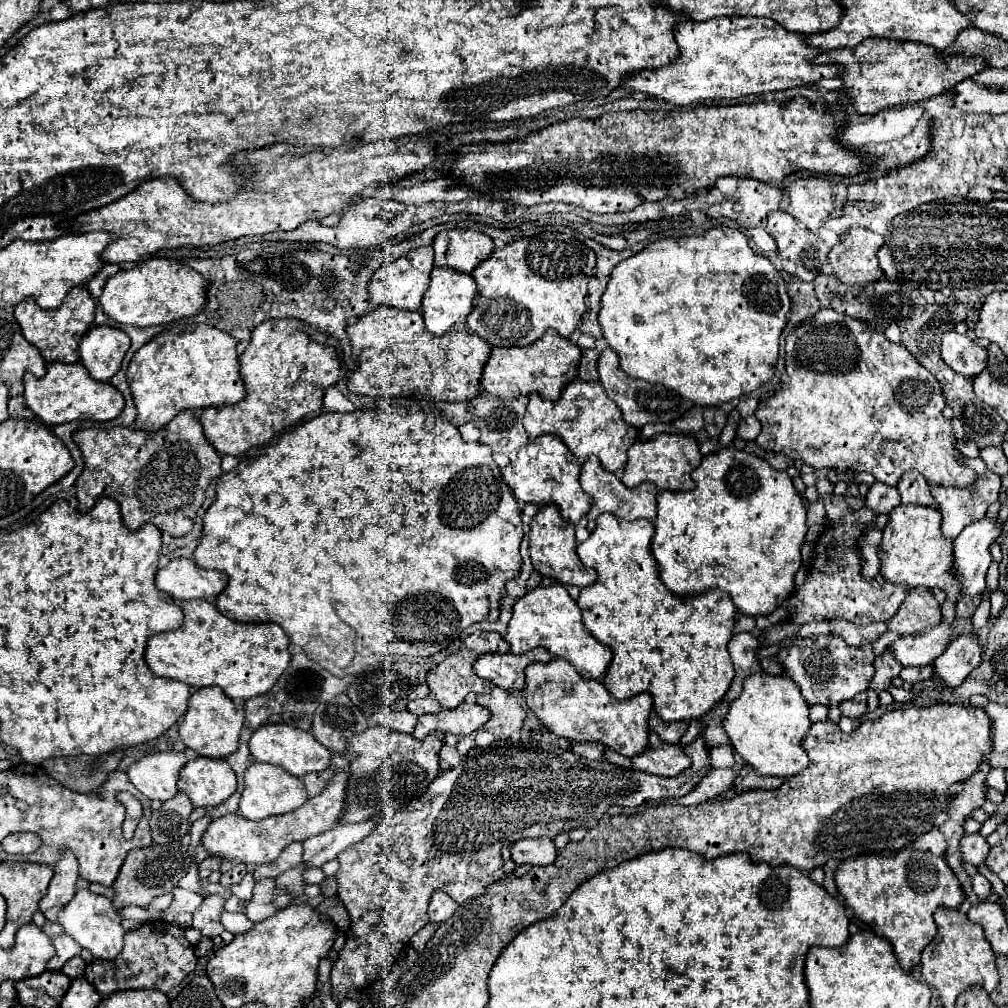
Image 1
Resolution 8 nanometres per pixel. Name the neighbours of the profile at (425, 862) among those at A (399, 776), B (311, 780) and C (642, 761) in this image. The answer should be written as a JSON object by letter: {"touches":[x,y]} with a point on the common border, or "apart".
{"A":{"touches":[414,800]},"B":"apart","C":{"touches":[653,773]}}

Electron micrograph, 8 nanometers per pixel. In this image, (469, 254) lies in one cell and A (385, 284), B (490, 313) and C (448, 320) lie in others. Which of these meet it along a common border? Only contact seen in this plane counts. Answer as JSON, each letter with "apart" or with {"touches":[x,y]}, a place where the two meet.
{"A":{"touches":[434,255]},"B":{"touches":[483,261]},"C":{"touches":[453,269]}}

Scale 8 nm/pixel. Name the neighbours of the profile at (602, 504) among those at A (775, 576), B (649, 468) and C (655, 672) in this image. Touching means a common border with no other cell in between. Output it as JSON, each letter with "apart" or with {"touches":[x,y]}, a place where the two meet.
{"A":{"touches":[656,506]},"B":{"touches":[638,484]},"C":{"touches":[619,517]}}

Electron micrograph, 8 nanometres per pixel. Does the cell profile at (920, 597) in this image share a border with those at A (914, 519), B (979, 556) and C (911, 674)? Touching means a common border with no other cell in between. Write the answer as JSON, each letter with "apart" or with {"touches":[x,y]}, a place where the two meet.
{"A":{"touches":[922,586]},"B":"apart","C":"apart"}

